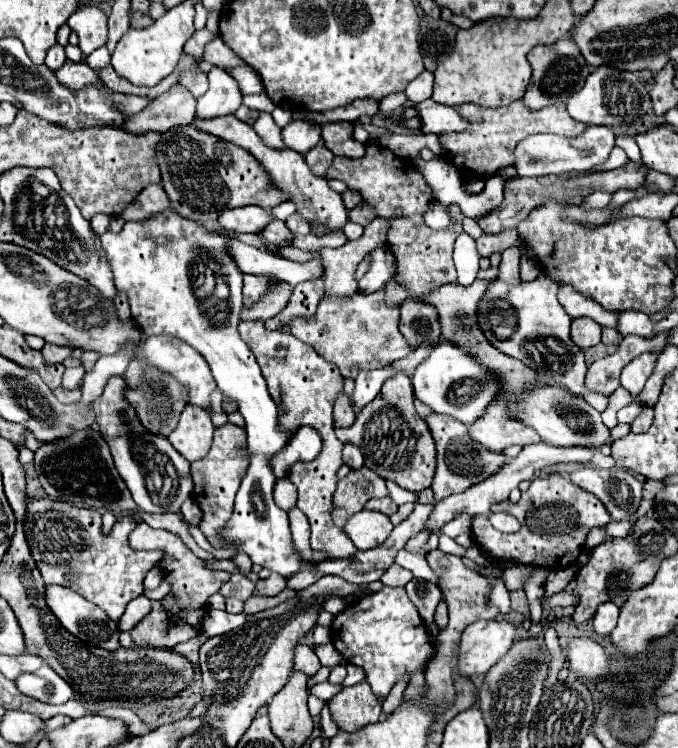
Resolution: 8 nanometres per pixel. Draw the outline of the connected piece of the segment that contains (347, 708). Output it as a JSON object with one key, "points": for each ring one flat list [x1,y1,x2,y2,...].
{"points":[[367,682,343,688,329,700,329,712,339,730,355,732,381,720,381,704]]}

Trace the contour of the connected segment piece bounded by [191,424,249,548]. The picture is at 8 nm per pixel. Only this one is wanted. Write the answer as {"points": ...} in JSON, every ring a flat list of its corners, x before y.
{"points":[[233,424,215,428,213,446,211,446,209,454,203,460,197,460,191,464,191,474,193,474,193,482,195,482,193,498,197,500,197,504,203,510,203,520,201,520,199,528,207,536,207,540,211,542,213,548,237,548,237,546,229,546,229,544,217,544,217,528,221,528,221,524,225,524,225,520,233,512,233,500,235,500,239,484,247,472,247,466,249,466,249,454,247,454,245,430,239,426,233,426]]}

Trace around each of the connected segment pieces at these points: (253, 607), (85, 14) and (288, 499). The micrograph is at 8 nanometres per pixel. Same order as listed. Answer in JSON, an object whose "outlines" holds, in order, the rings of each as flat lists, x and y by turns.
{"outlines":[[[251,596,247,602,245,602,245,614,257,614,257,612,261,612,261,610,267,610,267,608,273,608,273,606,277,606,281,600,279,600,279,596,275,596,275,598,261,598,261,596]],[[79,6,67,24,77,32,79,48,85,56,107,42,107,16,97,6]],[[279,478,273,488,273,498,283,510,291,510,297,502,297,488,289,478]]]}

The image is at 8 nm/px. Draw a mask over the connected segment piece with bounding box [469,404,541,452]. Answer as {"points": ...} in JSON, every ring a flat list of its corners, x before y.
{"points":[[495,404,487,414,469,426,469,436,493,452,503,452,511,444,537,444,537,432,525,428,525,424,509,420,503,404]]}

